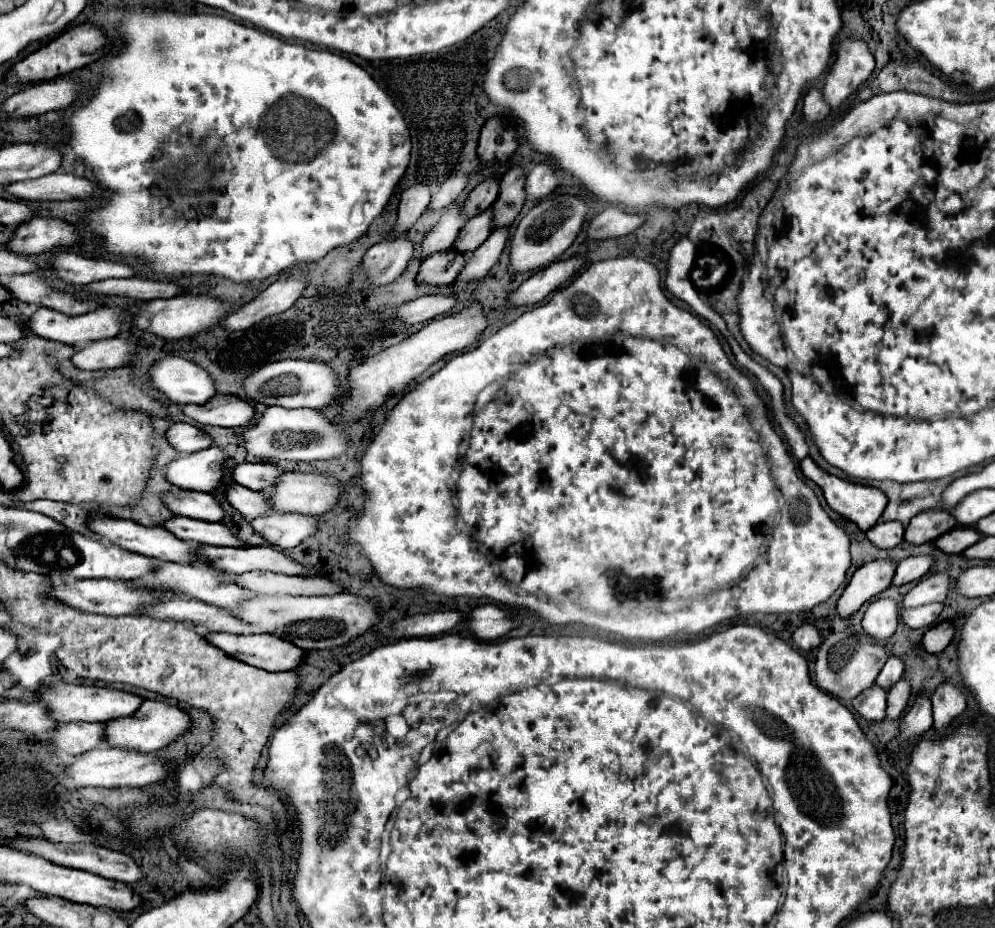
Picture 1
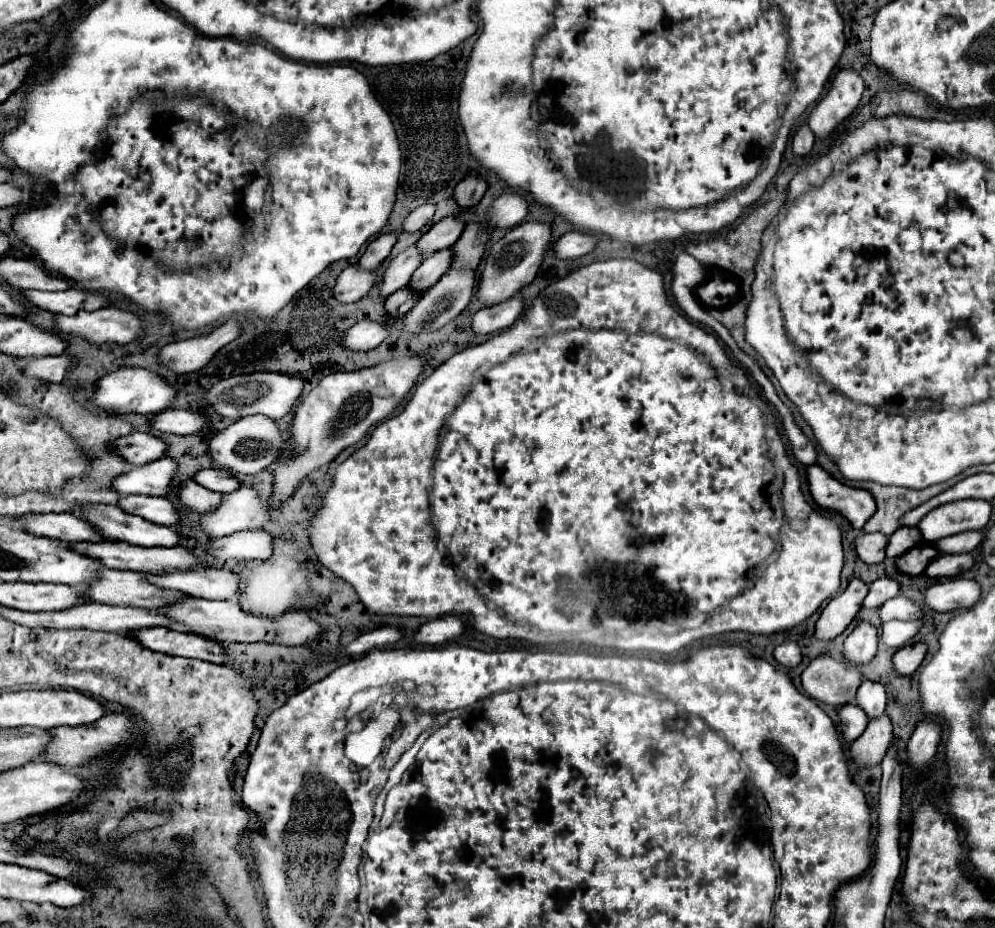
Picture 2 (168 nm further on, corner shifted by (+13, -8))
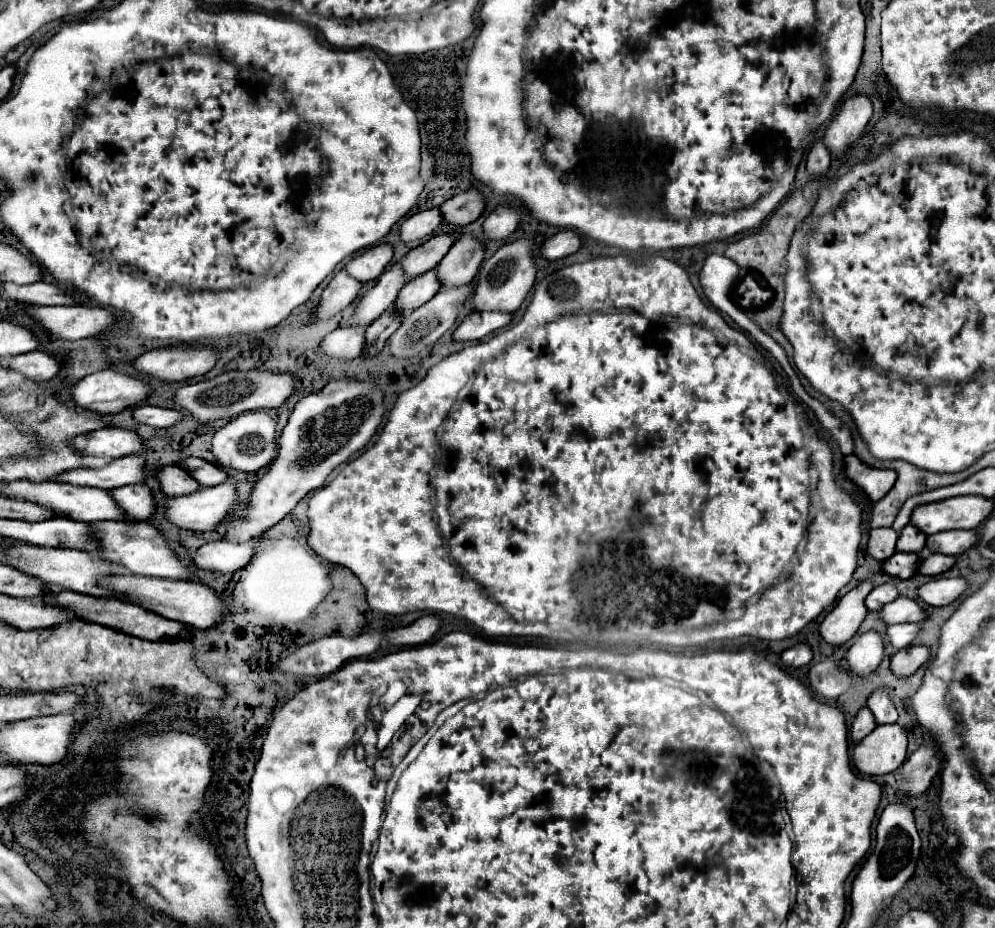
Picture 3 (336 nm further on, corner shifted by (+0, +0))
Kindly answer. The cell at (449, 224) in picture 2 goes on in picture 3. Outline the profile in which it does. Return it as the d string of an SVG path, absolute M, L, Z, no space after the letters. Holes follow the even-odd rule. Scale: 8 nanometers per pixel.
M442 233L442 235L434 235L430 241L412 249L402 259L402 265L404 265L404 271L406 271L408 279L418 277L418 275L434 269L442 261L442 257L448 253L448 249L452 247L454 241L456 241L454 235Z

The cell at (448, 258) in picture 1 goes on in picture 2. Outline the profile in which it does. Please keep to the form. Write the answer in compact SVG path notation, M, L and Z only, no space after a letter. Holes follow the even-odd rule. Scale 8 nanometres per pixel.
M401 289L401 291L393 293L391 297L387 297L387 301L385 301L385 313L389 317L393 317L393 319L401 319L415 305L417 299L419 299L417 293L409 291L409 289Z

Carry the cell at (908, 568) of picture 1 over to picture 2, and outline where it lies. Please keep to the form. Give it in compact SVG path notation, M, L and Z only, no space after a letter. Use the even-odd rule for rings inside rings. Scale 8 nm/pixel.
M889 577L877 579L875 583L871 583L869 595L865 597L863 607L881 607L891 597L897 597L897 593L899 593L899 583L897 581L889 579Z

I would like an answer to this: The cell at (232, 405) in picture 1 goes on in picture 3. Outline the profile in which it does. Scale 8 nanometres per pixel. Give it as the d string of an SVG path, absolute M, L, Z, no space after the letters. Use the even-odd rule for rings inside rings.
M140 405L134 411L134 419L138 423L146 423L152 427L172 427L184 419L182 411L166 409L166 407L152 407L152 405Z

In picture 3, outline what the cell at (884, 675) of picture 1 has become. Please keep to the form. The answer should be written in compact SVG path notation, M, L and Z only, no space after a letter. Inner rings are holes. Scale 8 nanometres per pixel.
M880 687L874 693L870 693L868 697L868 709L874 713L874 719L878 725L884 723L896 723L898 719L898 711L894 707L894 701L888 695L888 689Z

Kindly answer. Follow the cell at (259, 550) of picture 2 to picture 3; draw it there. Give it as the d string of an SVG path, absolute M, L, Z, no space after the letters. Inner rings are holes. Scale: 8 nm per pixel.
M218 539L202 545L196 551L196 565L204 571L214 573L232 573L242 569L254 555L252 543L236 543L230 539Z

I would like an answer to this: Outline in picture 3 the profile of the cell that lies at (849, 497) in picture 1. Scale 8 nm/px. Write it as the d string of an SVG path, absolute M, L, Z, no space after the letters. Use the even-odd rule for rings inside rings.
M856 455L844 457L844 475L846 475L846 479L850 479L854 485L858 485L866 493L870 503L880 501L892 489L894 481L896 481L894 471L870 469L864 463L860 463L860 459L856 459Z

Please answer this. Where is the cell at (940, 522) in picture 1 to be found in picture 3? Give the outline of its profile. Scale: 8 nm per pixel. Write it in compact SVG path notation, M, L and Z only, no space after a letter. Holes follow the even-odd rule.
M906 525L898 537L896 543L896 551L904 551L904 553L918 553L922 551L926 545L926 535L914 527L914 525Z

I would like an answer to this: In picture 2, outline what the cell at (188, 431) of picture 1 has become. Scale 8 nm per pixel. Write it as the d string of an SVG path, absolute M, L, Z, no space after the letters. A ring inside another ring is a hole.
M133 431L127 437L119 437L119 441L111 445L111 449L115 449L115 453L119 453L119 457L123 457L131 465L145 465L163 457L167 445L149 433Z

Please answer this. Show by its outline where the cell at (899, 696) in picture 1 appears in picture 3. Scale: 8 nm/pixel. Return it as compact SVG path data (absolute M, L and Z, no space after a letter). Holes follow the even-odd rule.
M878 725L854 747L854 765L864 775L886 775L896 771L906 759L908 737L898 725Z

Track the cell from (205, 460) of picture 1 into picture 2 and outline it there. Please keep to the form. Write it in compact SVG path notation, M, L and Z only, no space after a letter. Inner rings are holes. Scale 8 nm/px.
M161 457L157 461L145 463L133 471L127 471L115 477L111 489L121 495L131 495L141 491L141 495L165 495L171 491L171 481L177 473L177 465L169 457Z

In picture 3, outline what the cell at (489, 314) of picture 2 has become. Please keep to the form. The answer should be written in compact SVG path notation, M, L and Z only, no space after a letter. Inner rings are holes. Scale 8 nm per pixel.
M486 311L486 313L470 313L460 329L454 331L456 341L476 341L482 339L498 329L508 327L512 321L512 313L502 313L502 311Z

